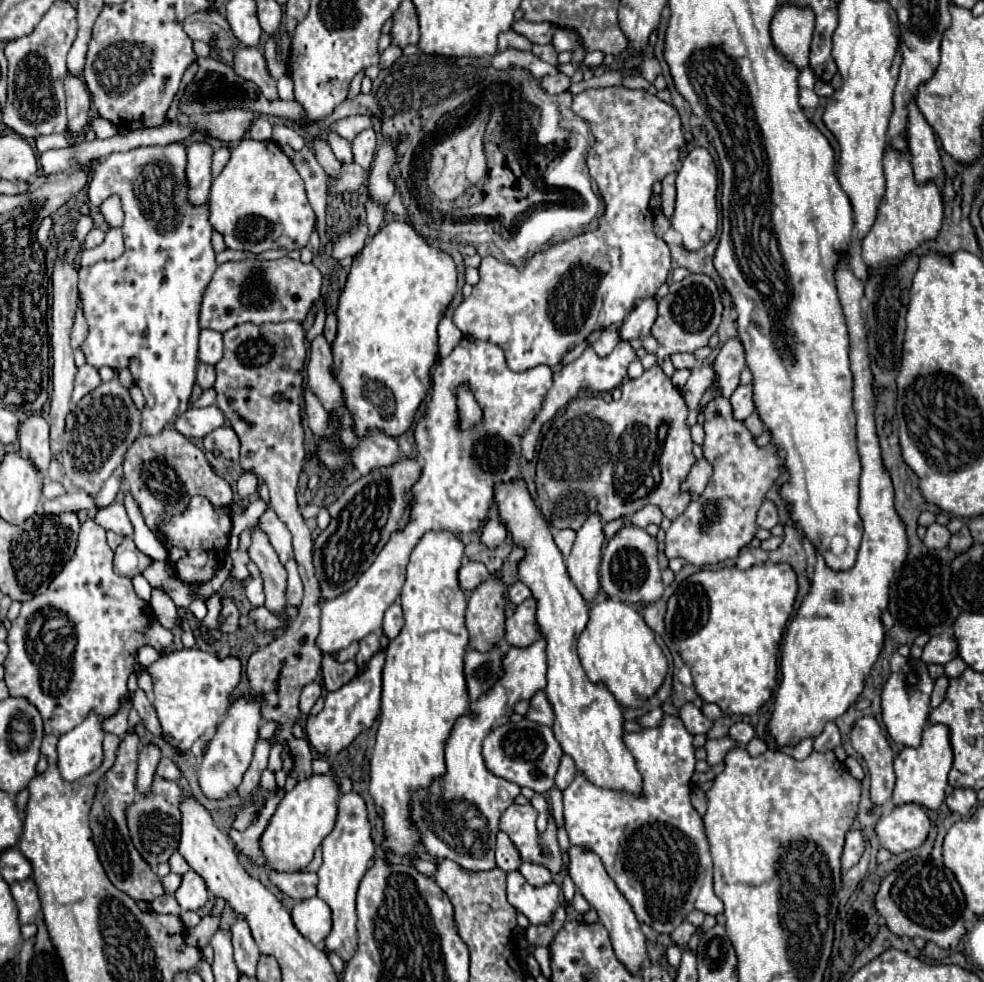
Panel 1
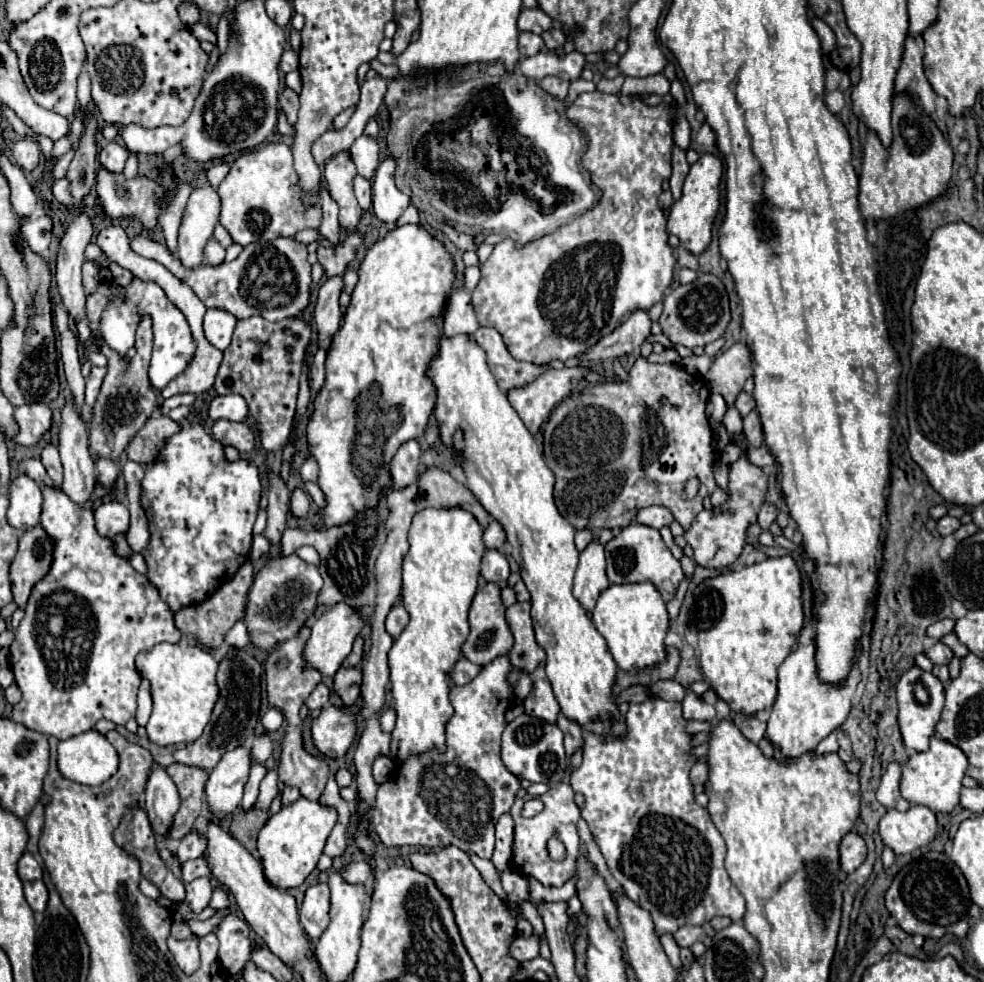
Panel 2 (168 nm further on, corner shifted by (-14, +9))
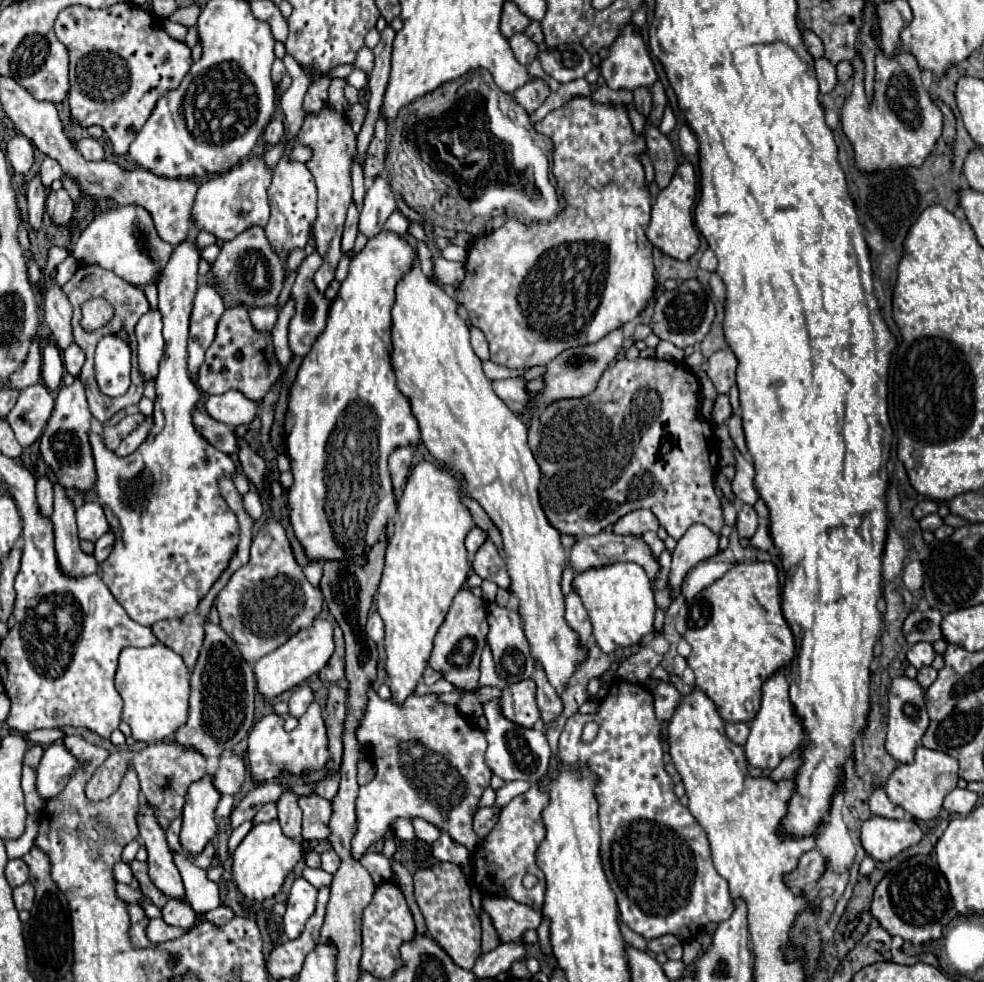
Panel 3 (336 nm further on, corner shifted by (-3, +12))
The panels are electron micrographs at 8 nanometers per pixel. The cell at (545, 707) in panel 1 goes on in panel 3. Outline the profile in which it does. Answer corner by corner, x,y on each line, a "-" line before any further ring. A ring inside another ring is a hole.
522,680
520,684
506,686
500,698
500,712
510,722
522,728
532,728
540,718
534,680

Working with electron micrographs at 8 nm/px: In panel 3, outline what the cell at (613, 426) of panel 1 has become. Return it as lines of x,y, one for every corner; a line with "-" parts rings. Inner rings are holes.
622,358
602,374
596,390
586,398
558,400
540,410
540,416
528,422
528,444
542,470
538,492
548,522
560,534
584,536
606,530
632,510
648,508
674,540
680,540
698,522
720,534
724,516
720,498
714,492
718,442
714,444
710,422
706,422
704,440
704,420
698,416
698,388
698,378
682,364
658,358

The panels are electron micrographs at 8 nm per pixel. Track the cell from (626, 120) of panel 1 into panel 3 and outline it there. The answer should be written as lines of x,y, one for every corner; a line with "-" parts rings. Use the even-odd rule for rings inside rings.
576,96
570,102
566,102
562,108
550,112
542,122
534,124
534,130
538,134
544,134
552,140
554,152
552,152
552,174
560,186
562,196
566,198
566,208
556,216
556,220
540,224
540,222
532,222
532,224
522,224
516,218
508,218
504,222
504,226
500,226
498,230
494,230
490,236
478,238
470,248
468,248
468,260
464,264
466,268
466,278
462,280
462,284
456,288
456,302
462,304
468,312
468,318
472,322
472,326
480,328
488,340
490,346
490,360
508,368
532,368
532,366
544,366
550,360
554,360
560,352
574,348
574,346
586,346
586,344
594,344
598,340
602,340
606,334
610,334
612,330
622,328
626,322
634,320
640,310
646,306
646,302
652,298
654,294
654,264
652,264
652,244
646,238
646,226
650,220
650,208
652,208
652,198
648,194
646,188
646,178
644,178
644,168
638,160
638,152
646,150
644,144
644,136
636,136
632,130
632,124
628,120
628,112
624,106
612,108
612,106
602,106
602,104
594,104
588,98

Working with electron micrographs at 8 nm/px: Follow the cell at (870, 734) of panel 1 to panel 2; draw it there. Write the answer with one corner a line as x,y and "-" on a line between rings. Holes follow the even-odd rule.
893,761
893,763
889,763
887,771
881,777
881,785
877,789
877,801
881,805
885,805
887,809
907,811
911,807
911,803
901,797
899,785
901,785
901,763

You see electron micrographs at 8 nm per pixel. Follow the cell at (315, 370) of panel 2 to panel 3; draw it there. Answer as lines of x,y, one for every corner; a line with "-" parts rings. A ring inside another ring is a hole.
310,254
302,260
300,268
298,268
298,274
296,274
296,282
292,286
292,300
294,300
294,316
290,320
290,326
288,326
288,340
290,340
290,350
298,356
306,356
312,348
312,344
316,342
316,336
324,330
326,326
326,316
328,316
328,308
330,308
330,302
318,292
316,284
312,282
312,276
314,272
320,268
320,256

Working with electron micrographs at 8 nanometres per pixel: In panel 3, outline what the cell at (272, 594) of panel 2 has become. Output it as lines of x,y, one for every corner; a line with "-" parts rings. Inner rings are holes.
268,518
252,540
250,560
236,570
228,584
216,596
222,630
234,640
242,658
250,664
274,652
298,630
310,628
320,616
324,596
314,588
292,556
290,542
278,520

